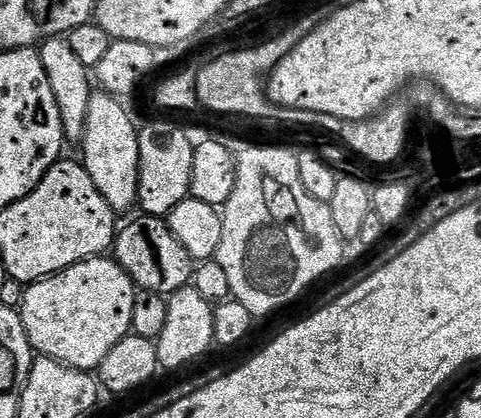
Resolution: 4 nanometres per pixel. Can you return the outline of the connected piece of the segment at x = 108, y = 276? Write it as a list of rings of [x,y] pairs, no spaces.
[[[111,256],[90,258],[73,264],[60,274],[30,283],[25,301],[18,307],[32,351],[72,366],[74,370],[98,371],[101,360],[132,333],[135,281]]]

